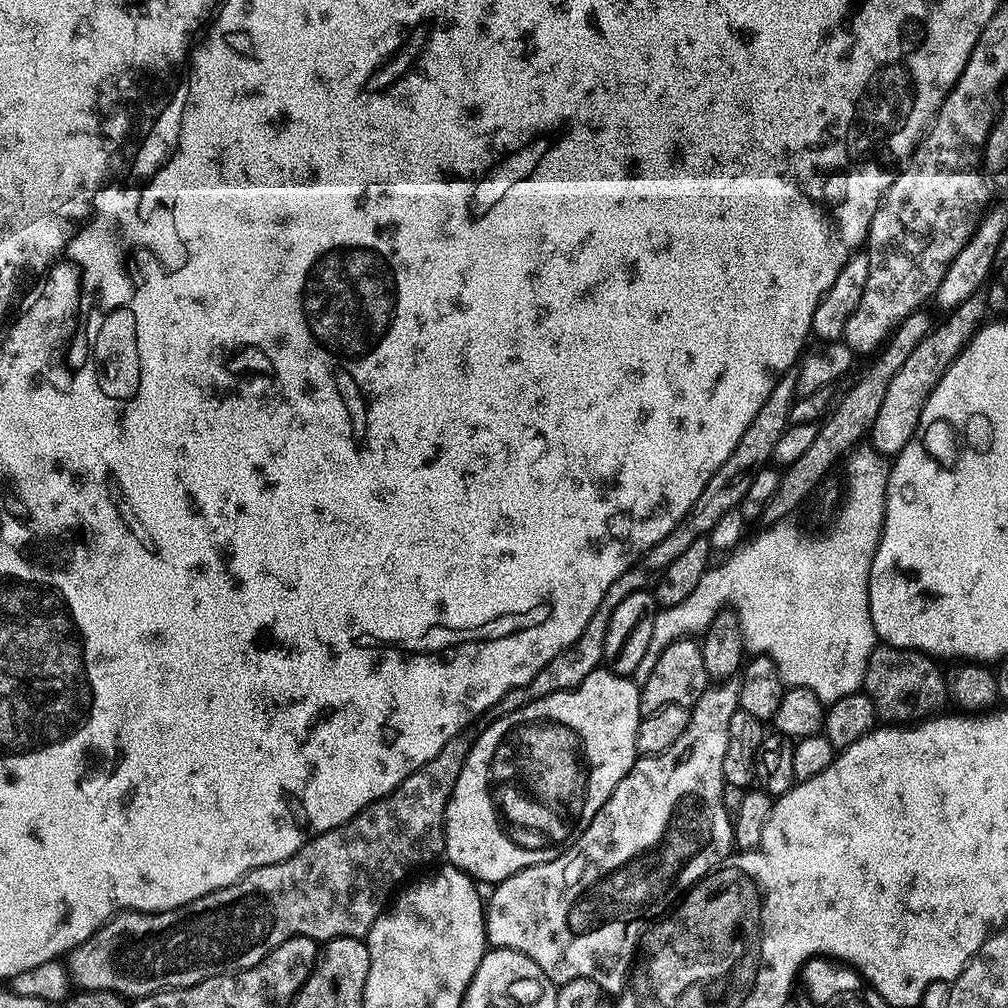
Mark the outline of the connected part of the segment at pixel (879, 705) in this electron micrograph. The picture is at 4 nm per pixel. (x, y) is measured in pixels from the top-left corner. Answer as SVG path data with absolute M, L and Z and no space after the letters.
M881 643L870 654L866 674L864 675L863 691L876 704L876 714L884 722L919 722L933 714L939 713L940 708L950 696L950 688L940 677L940 668L933 657L916 652L913 648L892 648L889 644Z

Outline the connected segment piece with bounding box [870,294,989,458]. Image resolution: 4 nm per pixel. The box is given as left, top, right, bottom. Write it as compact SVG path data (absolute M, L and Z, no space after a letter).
M977 294L962 302L949 316L948 321L940 329L929 331L927 336L914 346L914 354L902 362L902 370L890 378L890 386L886 386L886 399L882 401L882 410L878 410L878 418L872 423L870 433L871 447L884 458L895 458L910 442L918 422L922 418L922 410L942 374L958 358L958 354L970 342L970 338L985 323L989 315L987 295Z

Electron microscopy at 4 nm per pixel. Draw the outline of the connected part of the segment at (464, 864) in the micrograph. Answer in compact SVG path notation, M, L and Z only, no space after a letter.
M601 666L595 672L590 673L576 688L565 692L551 692L548 696L538 698L510 714L495 717L491 721L493 724L481 736L477 735L473 739L472 749L466 758L466 766L462 766L462 774L458 774L458 782L454 782L450 802L446 806L443 855L446 860L448 856L447 863L453 868L459 868L477 882L485 880L488 886L495 886L501 880L518 874L523 868L550 862L561 856L588 829L590 822L594 822L594 814L598 814L598 810L602 810L602 806L606 802L606 798L610 798L614 786L618 786L618 782L622 782L622 778L626 778L626 774L634 766L634 762L638 758L636 739L641 715L640 688L635 679L619 676L616 672L610 672L607 667Z

